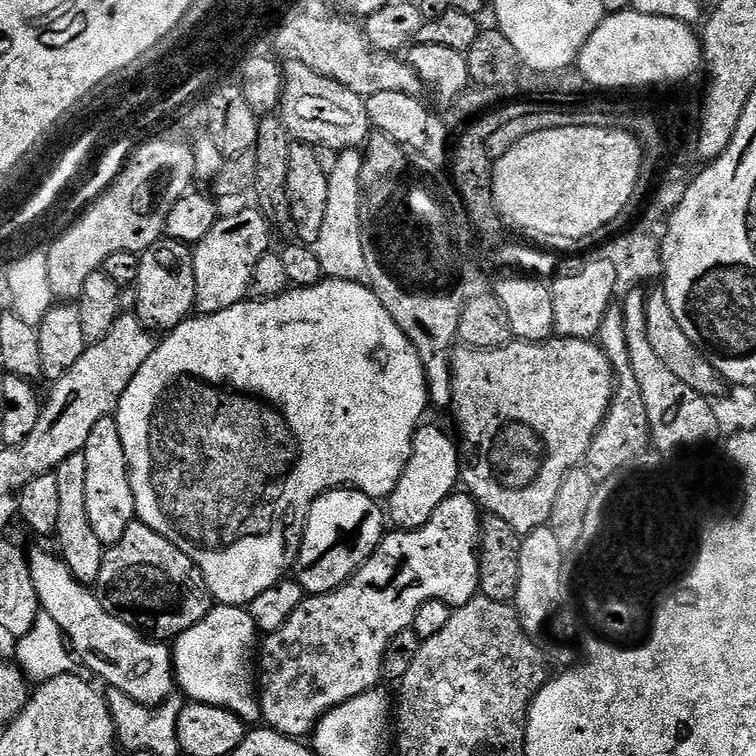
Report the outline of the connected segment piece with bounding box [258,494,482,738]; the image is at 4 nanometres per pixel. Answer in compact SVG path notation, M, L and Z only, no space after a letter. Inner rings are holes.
M460 495L447 496L424 528L389 531L371 558L342 587L325 596L305 595L298 610L286 618L283 626L263 637L258 648L260 706L263 723L275 735L311 737L327 712L363 692L373 691L382 680L381 668L388 644L415 625L424 603L440 600L457 609L476 599L481 591L481 553L478 549L481 547L482 512L471 495Z

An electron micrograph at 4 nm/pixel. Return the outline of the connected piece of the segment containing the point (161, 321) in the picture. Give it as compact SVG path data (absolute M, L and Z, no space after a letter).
M162 238L157 244L151 244L145 251L139 253L137 280L134 285L136 291L135 315L139 316L145 328L156 334L167 334L173 332L183 320L189 319L195 309L195 284L194 284L194 262L192 261L193 249L187 244Z

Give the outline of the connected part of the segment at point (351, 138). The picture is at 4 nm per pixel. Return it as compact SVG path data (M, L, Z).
M286 60L283 63L284 85L281 105L288 106L288 112L278 112L279 119L293 141L308 144L315 148L322 146L339 152L363 147L372 132L368 106L365 97L362 97L342 84L319 75L312 68L298 60Z

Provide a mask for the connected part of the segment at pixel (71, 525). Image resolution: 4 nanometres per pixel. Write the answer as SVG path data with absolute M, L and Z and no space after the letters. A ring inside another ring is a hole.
M79 452L66 458L55 472L60 497L56 534L60 536L61 559L72 575L80 584L92 586L101 574L101 562L104 561L105 549L94 533L88 518L85 498L86 468L86 458L83 452Z

